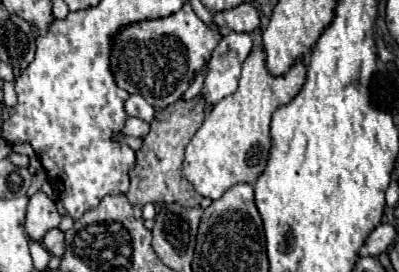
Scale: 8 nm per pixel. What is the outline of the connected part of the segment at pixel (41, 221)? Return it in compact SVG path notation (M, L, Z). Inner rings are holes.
M38 190L30 202L28 202L28 212L26 212L26 234L32 240L42 240L44 234L50 228L56 228L60 224L60 214L56 212L54 200L50 200L42 190Z

